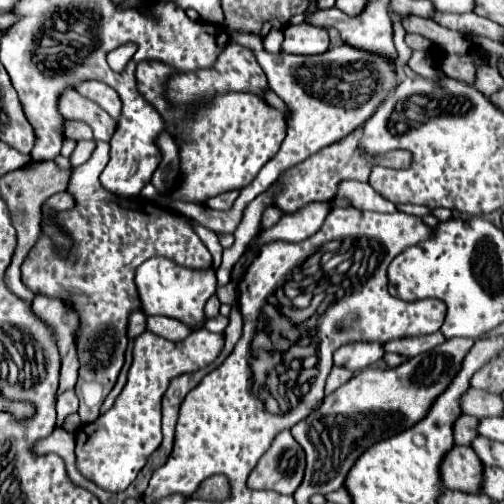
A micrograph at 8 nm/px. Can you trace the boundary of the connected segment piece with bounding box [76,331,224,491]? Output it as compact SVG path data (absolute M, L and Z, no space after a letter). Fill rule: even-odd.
M144 331L134 341L134 361L128 381L110 411L96 421L82 425L76 431L76 467L102 489L124 491L146 465L148 457L162 441L162 397L170 381L184 373L194 373L208 367L224 347L222 333L194 331L182 341L168 341L150 331Z

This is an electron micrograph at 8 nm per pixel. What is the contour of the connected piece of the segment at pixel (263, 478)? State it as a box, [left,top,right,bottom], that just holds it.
[248,431,304,495]

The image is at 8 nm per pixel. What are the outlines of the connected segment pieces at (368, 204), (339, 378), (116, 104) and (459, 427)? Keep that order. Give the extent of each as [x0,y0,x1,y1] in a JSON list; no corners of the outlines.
[[336,179,398,213],[326,367,350,395],[76,81,122,119],[456,415,478,445]]

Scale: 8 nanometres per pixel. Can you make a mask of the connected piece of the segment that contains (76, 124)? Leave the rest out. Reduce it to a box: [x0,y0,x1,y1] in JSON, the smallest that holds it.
[64,121,92,141]

